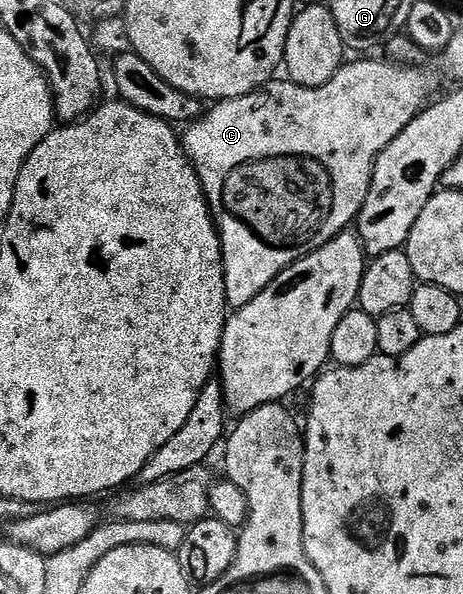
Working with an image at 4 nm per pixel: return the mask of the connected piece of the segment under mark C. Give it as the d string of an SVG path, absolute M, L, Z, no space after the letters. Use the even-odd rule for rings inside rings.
M357 57L354 58L357 59L354 63L352 61L342 63L339 73L335 73L335 77L331 77L331 81L327 81L327 85L304 87L288 81L282 81L282 83L270 81L243 97L214 102L210 106L213 107L210 111L208 108L201 118L184 128L185 155L191 161L195 173L203 185L205 200L209 203L209 212L213 214L213 223L221 238L225 288L230 308L242 307L255 297L259 297L259 293L263 289L267 289L267 285L271 285L271 281L275 281L275 277L279 277L279 273L283 273L283 269L287 269L304 255L309 255L315 249L327 245L327 241L331 241L335 236L341 234L356 220L357 214L363 209L363 201L367 201L367 193L373 176L373 162L377 160L377 154L383 149L387 149L387 145L391 145L391 141L395 141L395 137L399 137L399 133L403 133L403 129L407 129L407 125L411 125L414 117L420 111L425 110L430 102L429 79L423 72L412 71L409 67L400 67L397 63L388 63L385 59L369 58L373 57Z

